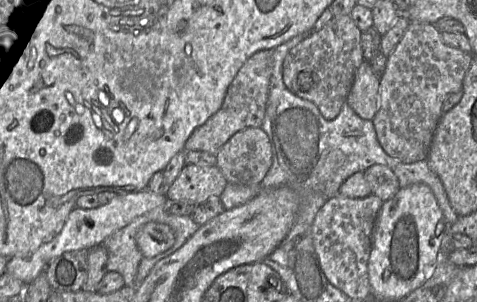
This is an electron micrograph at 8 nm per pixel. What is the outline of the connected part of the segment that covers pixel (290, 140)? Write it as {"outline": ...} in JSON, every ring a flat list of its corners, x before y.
{"outline":[[298,35,272,50,268,101,261,125,271,145,272,164,260,184,262,190,288,186,296,190,321,192,330,199,338,195,340,186,350,176,364,172,371,166,383,165,395,173,401,188,415,183,429,186,447,223,455,223,459,215,453,210,441,180,430,169,427,160,404,164,391,158,381,148,373,122,360,118,347,104,334,119,327,120,315,104,287,89,283,82,283,61,304,36]]}

